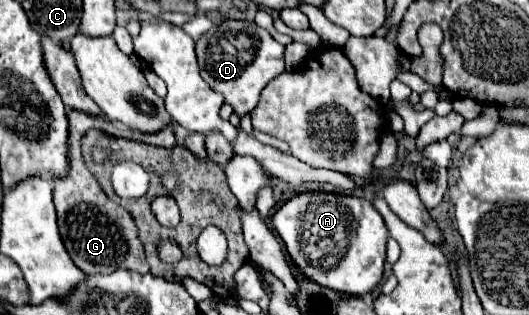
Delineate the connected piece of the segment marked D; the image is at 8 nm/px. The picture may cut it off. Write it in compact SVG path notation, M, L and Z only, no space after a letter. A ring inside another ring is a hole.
M246 17L224 19L220 23L214 23L196 41L196 55L204 81L212 89L216 89L216 93L224 95L224 103L232 105L234 113L240 119L256 107L262 89L286 71L284 45L280 45L266 29L258 27Z

